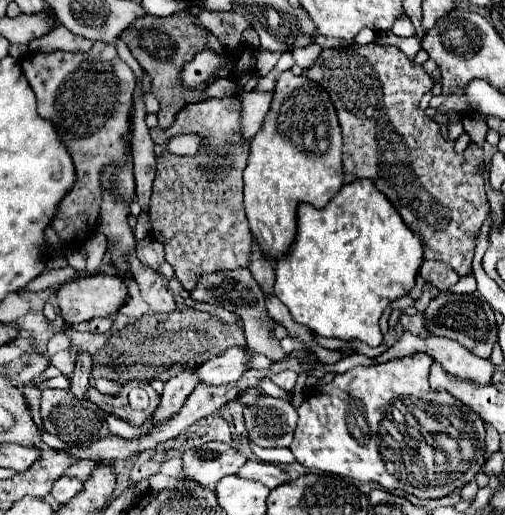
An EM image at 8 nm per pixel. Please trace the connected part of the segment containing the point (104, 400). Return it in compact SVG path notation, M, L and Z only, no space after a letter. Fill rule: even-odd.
M131 381L123 385L123 388L117 395L101 395L95 387L89 387L89 389L85 391L85 397L87 397L89 401L93 401L95 405L99 405L99 409L103 409L103 411L107 411L107 413L111 413L111 415L117 415L117 417L123 419L123 421L129 421L129 423L133 423L133 425L143 425L145 419L151 419L151 417L153 417L157 405L159 405L159 401L161 401L161 397L149 387L149 399L151 399L149 407L147 407L145 411L135 411L135 409L131 409L131 405L129 405L128 395L133 387L138 386L138 383Z

